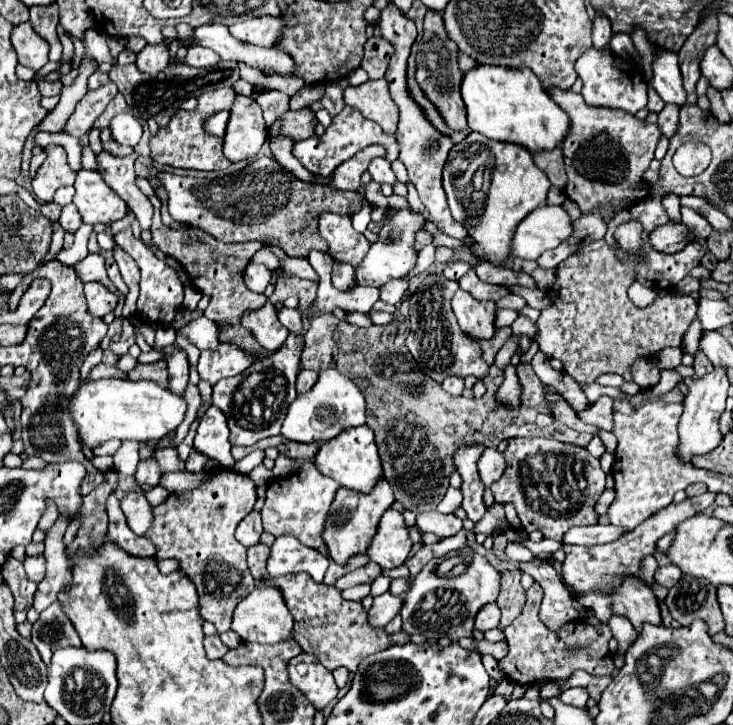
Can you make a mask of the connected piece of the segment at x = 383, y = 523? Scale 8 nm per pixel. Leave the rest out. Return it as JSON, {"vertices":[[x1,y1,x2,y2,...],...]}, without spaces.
{"vertices":[[390,506,380,518,380,524,368,544,366,554,382,568,398,568,404,564,410,548,412,540,408,536,406,522,402,514]]}

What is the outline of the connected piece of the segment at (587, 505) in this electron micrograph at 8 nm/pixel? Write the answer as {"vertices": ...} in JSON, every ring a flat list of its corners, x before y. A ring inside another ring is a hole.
{"vertices":[[512,438,504,452,506,472,492,486,496,502,510,502,526,532,540,530,544,538,560,540,572,526,596,524,594,504,604,492,606,474,584,448,572,452,568,444,542,438]]}

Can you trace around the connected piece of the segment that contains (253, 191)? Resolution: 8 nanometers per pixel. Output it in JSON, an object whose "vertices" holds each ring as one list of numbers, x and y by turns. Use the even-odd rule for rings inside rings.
{"vertices":[[258,158,256,162,248,164,244,170,234,172,224,178,214,178,214,180,178,176,178,174,170,174,170,172,158,172,152,168,148,172,168,192,170,216,174,220,178,220,180,224,200,228,222,242,262,240,264,244,280,246,288,256,294,256,294,258,306,258,312,248,326,250,326,246,322,246,322,238,318,238,318,222,316,222,318,214,322,210,334,210,338,214,354,214,362,208,362,196,358,192,342,192,342,190,338,192,338,190,330,190,328,186,322,186,322,184,302,182,302,180,294,178,290,172,286,172,272,158]]}

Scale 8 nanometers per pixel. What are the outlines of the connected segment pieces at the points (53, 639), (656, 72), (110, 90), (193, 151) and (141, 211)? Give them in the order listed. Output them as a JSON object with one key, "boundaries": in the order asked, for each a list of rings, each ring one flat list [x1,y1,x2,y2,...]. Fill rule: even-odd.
{"boundaries":[[[56,602,48,606,32,624,30,640,38,648,44,664,50,664,50,658,58,648,82,646,72,622,66,618,66,614,62,614,62,608]],[[654,46,656,54,652,60,652,78,650,86,666,104,682,106,686,102,686,92,682,90,682,76,678,68,676,52]],[[108,82,106,86,98,88,98,90,88,90,86,96,78,102,76,110,72,112,72,116,68,118,68,122,64,124,64,132,70,136,84,136,94,120,104,112,104,108,108,106,108,102,114,98,114,94,118,92,118,88,114,86,114,82]],[[220,88,220,90,212,90,206,92,198,98,198,106,196,110,178,110,178,114,174,114,174,118,170,120,168,126,160,128,158,134,150,140,150,150,152,150,152,158,160,164,168,164,174,168,194,168,194,170,224,170,230,166,230,160,222,154,222,142,218,138,208,136,202,130,202,120,218,110,226,108,228,104,232,104,236,98,232,88],[214,106,214,110,210,108]],[[106,150,96,154,96,164,98,164,98,174,104,178,104,182,128,204,128,208,136,214,140,226,144,230,150,228,152,220,152,206,148,196,140,192,136,186,136,172,134,172,134,160,136,154,120,158,112,156]]]}

